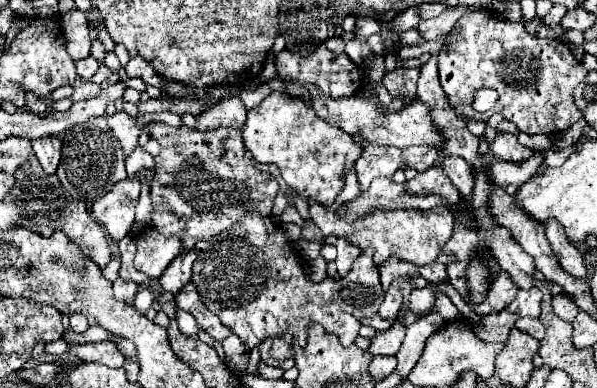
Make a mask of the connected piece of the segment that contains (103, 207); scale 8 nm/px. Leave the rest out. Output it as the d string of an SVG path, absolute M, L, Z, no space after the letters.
M127 176L91 206L93 220L101 224L115 242L119 242L131 230L139 202L139 186L139 178Z

